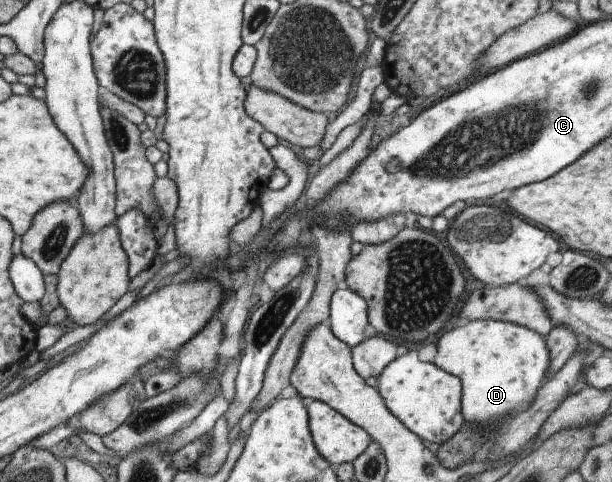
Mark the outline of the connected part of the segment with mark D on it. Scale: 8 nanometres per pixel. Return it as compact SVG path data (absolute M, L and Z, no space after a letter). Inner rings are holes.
M470 320L443 333L435 347L432 363L460 380L463 423L484 429L500 425L504 417L524 411L547 379L550 355L546 339L512 322Z

